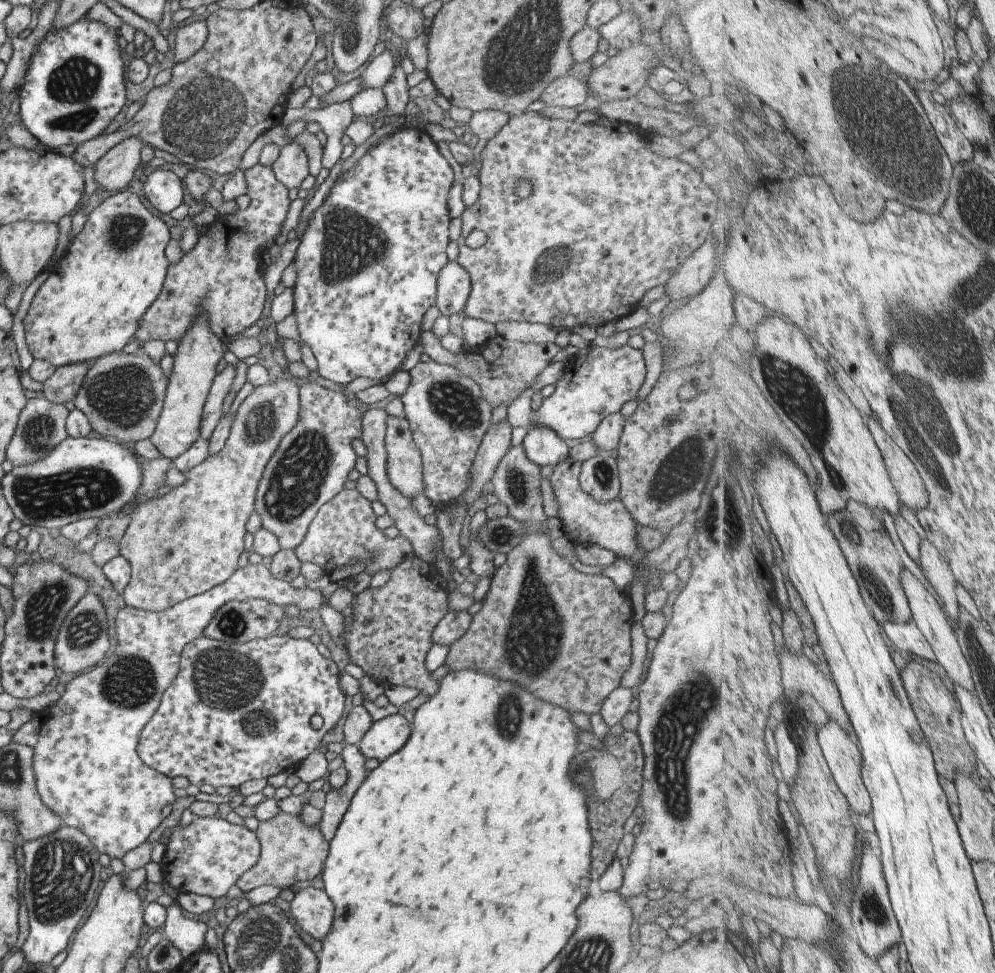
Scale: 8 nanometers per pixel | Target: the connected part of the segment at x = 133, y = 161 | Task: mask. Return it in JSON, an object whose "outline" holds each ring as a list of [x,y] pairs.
{"outline":[[[125,138],[97,160],[92,169],[97,188],[110,193],[125,187],[140,163],[139,152],[143,145],[139,138]]]}

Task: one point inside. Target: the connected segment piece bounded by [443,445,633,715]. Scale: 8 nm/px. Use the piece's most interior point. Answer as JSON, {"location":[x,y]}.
{"location":[564,635]}

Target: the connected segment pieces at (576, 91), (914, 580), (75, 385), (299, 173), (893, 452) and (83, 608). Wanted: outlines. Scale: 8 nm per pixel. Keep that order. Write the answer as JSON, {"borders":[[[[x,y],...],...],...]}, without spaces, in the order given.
{"borders":[[[[563,75],[551,84],[540,94],[539,100],[545,107],[551,108],[577,108],[587,98],[587,86],[584,78],[574,78]]],[[[905,568],[902,574],[902,583],[907,593],[910,608],[912,610],[913,619],[917,623],[917,626],[921,629],[921,632],[927,637],[932,648],[935,650],[937,657],[939,658],[938,664],[946,671],[947,676],[951,682],[957,682],[961,686],[969,689],[969,692],[975,692],[975,682],[973,682],[973,672],[971,672],[971,666],[957,642],[957,636],[955,636],[954,628],[951,628],[943,608],[939,606],[935,594],[931,590],[925,588],[925,584],[911,572]]],[[[85,363],[59,366],[41,385],[41,396],[53,404],[63,404],[72,400],[81,386],[82,378],[87,372]]],[[[295,142],[279,147],[279,153],[270,165],[273,176],[287,189],[299,189],[308,174],[308,162],[303,148]]],[[[870,417],[867,420],[873,438],[877,440],[881,454],[885,458],[887,470],[891,474],[891,480],[897,488],[901,500],[908,507],[913,509],[913,512],[923,510],[929,506],[930,494],[926,486],[926,482],[920,473],[920,470],[915,468],[915,464],[911,462],[911,458],[901,450],[901,444],[898,444],[881,428],[881,424]]],[[[84,594],[61,620],[53,644],[54,665],[58,672],[79,675],[82,671],[95,667],[105,656],[107,648],[109,648],[109,638],[107,638],[105,610],[101,606],[101,600],[95,594]]]]}

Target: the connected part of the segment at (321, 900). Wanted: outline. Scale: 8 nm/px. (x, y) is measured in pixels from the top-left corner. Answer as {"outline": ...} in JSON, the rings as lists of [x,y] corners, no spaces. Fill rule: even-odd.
{"outline":[[[311,886],[299,888],[289,902],[289,911],[295,924],[315,940],[323,940],[333,922],[333,904],[321,889]]]}

